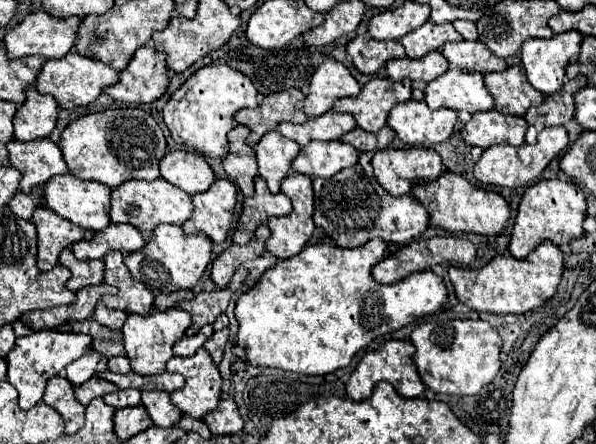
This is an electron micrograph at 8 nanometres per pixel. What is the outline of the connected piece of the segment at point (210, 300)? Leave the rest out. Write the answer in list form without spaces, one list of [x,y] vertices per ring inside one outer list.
[[[215,289],[211,293],[199,293],[191,301],[183,301],[183,309],[191,313],[191,327],[187,329],[187,335],[195,335],[203,325],[213,323],[221,313],[225,313],[231,293],[227,289]]]

